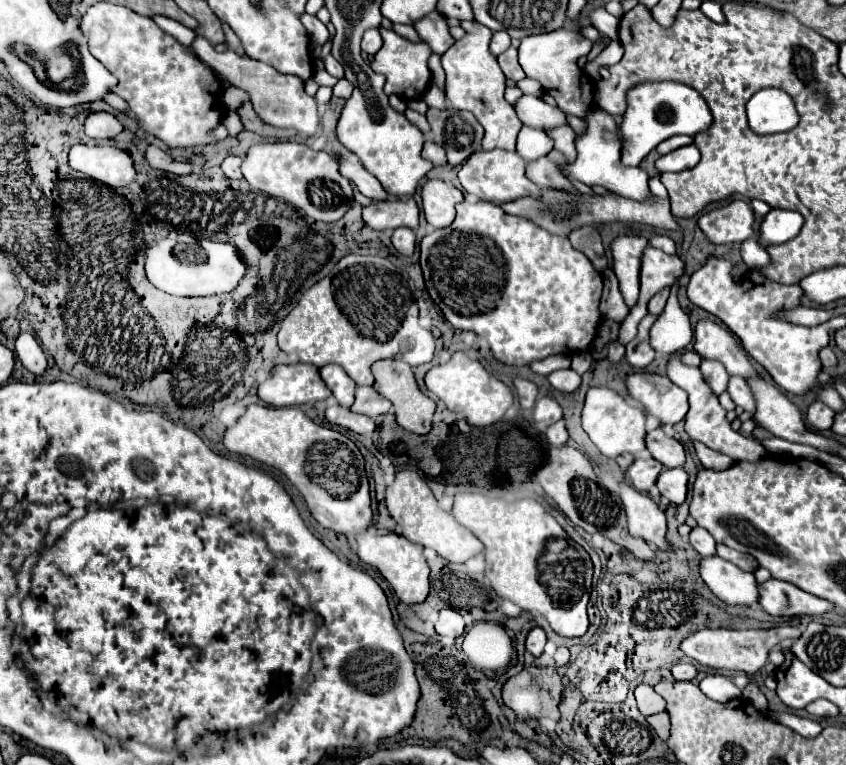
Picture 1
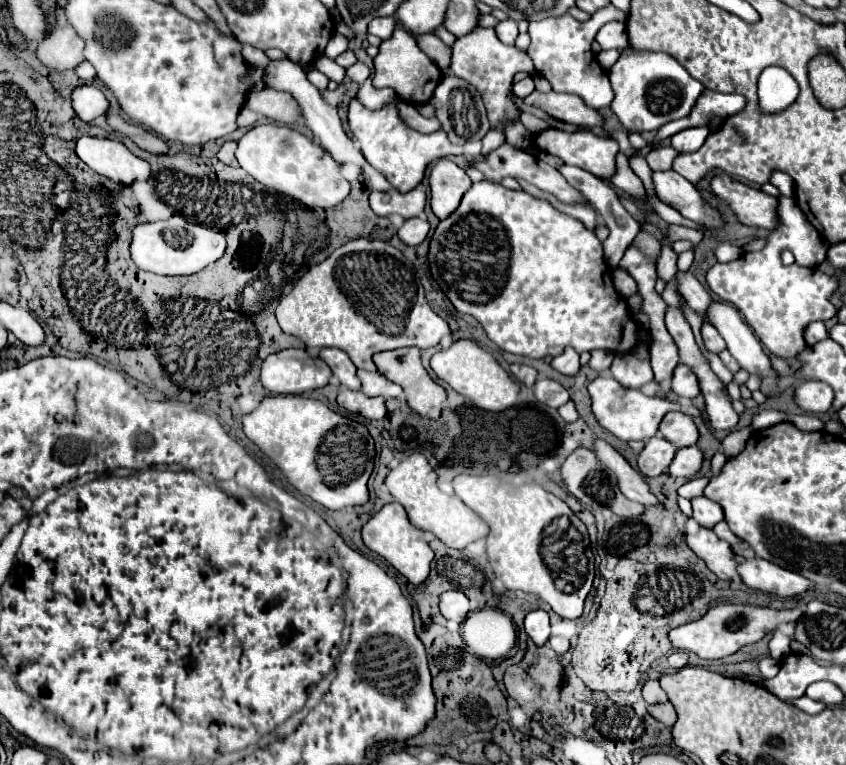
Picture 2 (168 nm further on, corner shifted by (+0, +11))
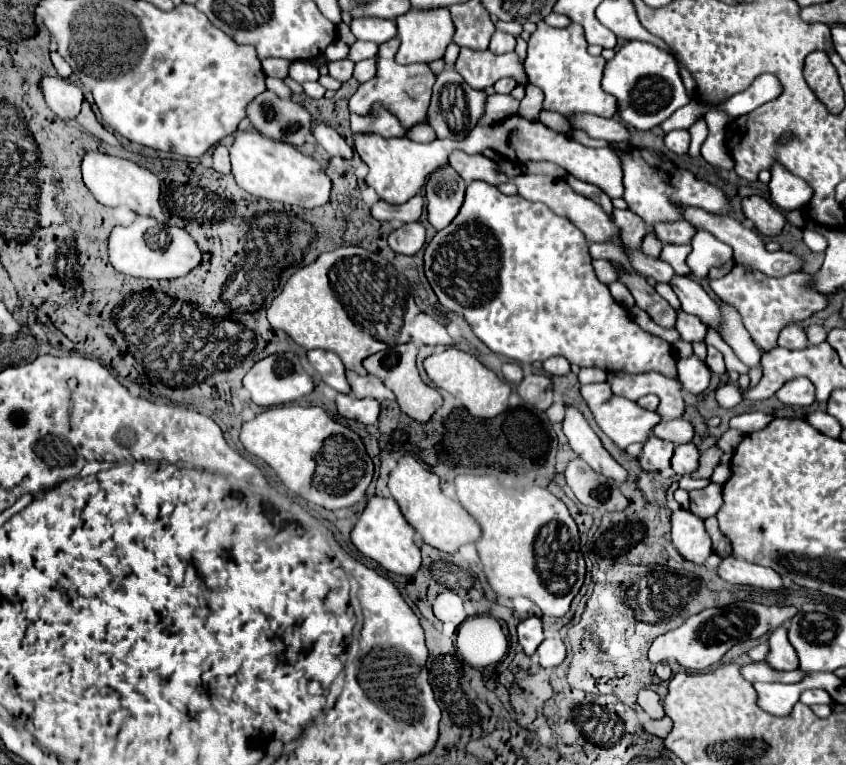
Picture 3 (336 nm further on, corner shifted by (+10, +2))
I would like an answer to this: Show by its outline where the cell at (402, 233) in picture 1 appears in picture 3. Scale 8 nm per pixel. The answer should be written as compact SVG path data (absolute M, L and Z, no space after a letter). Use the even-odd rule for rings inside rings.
M406 223L390 233L388 245L392 251L402 255L414 255L426 241L426 229L420 223Z

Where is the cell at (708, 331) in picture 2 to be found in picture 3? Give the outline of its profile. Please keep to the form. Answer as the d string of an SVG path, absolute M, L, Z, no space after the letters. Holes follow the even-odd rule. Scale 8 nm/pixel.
M680 311L680 313L678 313L678 321L676 321L676 331L678 331L680 337L682 337L684 341L688 341L688 343L694 343L694 341L702 343L702 341L706 339L706 331L708 331L708 329L706 329L706 325L704 325L698 317Z

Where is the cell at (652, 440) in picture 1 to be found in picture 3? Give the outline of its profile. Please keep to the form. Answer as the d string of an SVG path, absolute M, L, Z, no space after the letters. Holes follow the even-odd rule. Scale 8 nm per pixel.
M664 419L660 421L652 433L662 439L662 441L670 441L674 445L682 445L682 443L690 443L694 437L694 429L688 421L684 419Z

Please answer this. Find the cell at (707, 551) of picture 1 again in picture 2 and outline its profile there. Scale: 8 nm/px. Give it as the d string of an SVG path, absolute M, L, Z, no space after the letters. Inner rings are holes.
M696 496L692 498L692 508L694 508L694 518L698 520L700 526L708 526L714 528L716 522L724 520L724 512L722 506L706 496Z

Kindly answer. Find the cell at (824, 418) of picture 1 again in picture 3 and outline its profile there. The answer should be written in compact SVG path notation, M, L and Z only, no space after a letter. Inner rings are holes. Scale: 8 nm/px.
M792 379L786 383L786 387L778 389L776 397L786 405L786 407L810 407L814 403L814 385L808 379Z

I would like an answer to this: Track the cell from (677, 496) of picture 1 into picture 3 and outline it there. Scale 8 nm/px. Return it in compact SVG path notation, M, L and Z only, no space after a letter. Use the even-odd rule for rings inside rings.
M692 443L678 445L672 455L672 469L676 475L690 475L698 469L698 449Z

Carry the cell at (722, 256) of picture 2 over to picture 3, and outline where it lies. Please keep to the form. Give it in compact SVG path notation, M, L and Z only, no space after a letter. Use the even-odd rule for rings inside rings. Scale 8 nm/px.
M664 245L660 259L670 263L678 275L690 275L690 267L686 267L688 255L690 255L690 245Z

